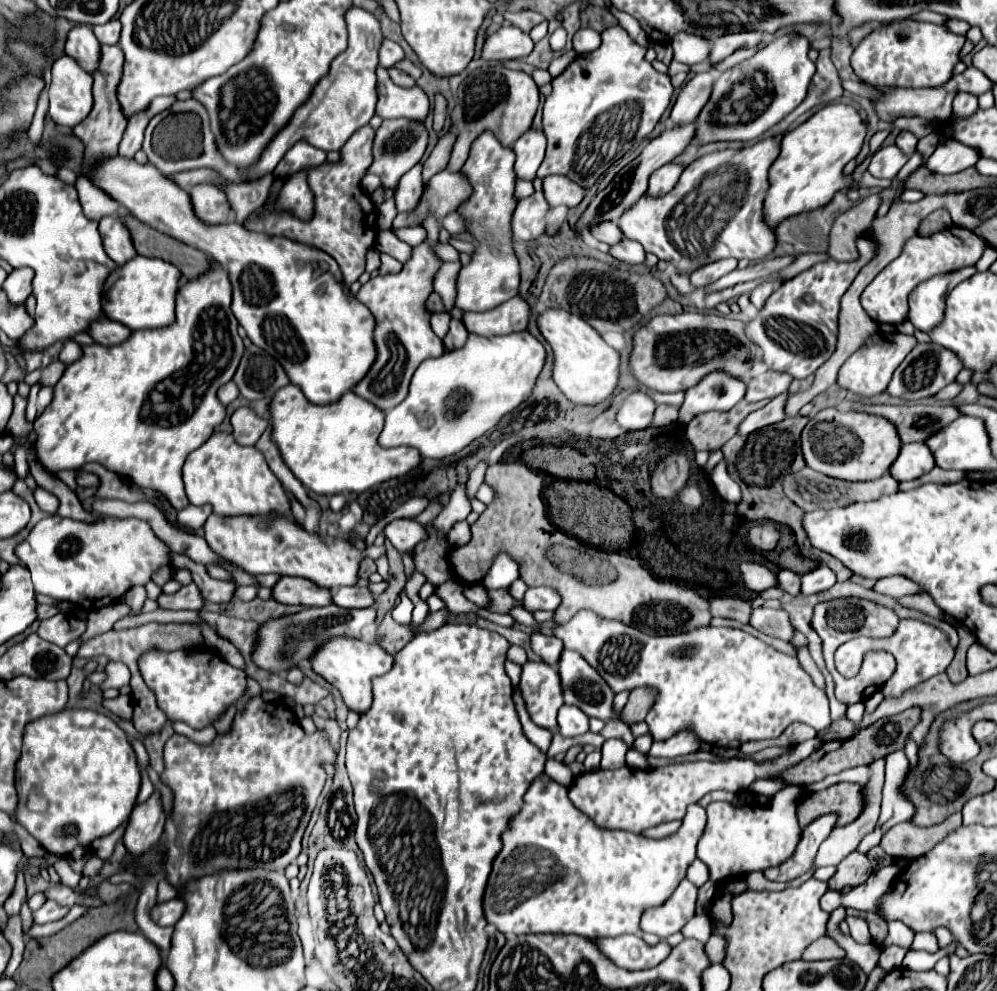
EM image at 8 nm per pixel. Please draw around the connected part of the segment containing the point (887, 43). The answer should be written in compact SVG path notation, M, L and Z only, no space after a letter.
M902 19L892 25L882 25L874 29L870 35L866 35L860 45L854 49L852 55L852 69L860 77L860 81L866 81L870 85L892 85L892 87L940 87L950 81L954 65L960 61L960 49L964 45L966 37L952 35L952 31L944 29L944 25L914 21L914 19Z

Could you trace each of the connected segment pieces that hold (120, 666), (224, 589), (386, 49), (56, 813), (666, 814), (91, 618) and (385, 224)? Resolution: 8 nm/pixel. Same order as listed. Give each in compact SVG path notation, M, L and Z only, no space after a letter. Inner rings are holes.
M110 663L106 667L106 675L108 675L108 679L100 685L100 689L110 689L110 687L120 689L120 687L128 685L128 681L130 681L130 671L124 663Z
M172 553L172 567L174 569L188 569L192 573L194 583L198 585L202 597L212 603L228 603L234 595L236 585L232 581L220 581L208 575L206 567L194 561L186 561L186 555Z
M384 39L382 47L380 47L380 67L392 69L392 67L396 67L402 59L404 59L402 47L400 47L398 43L390 41L390 39Z
M64 709L60 713L34 719L24 727L22 755L16 761L16 791L16 821L26 827L26 831L48 853L68 855L76 845L82 843L84 847L88 847L96 837L112 833L130 817L140 791L140 769L126 733L110 717L90 709ZM30 793L36 793L46 801L44 809L32 811L28 807Z
M810 739L792 749L792 753L786 753L784 757L778 757L774 761L764 761L762 765L756 765L748 759L722 759L722 761L684 761L684 763L672 763L666 767L650 769L650 771L638 771L620 767L616 771L586 771L580 777L574 779L574 785L568 787L570 801L584 811L598 827L606 829L622 829L640 833L648 827L656 827L666 821L674 821L684 817L686 807L694 801L700 801L706 793L724 789L732 793L746 793L748 785L756 779L768 779L776 777L776 773L782 773L784 769L796 765L804 757L808 757L814 749L822 745L820 739Z
M114 603L114 605L110 605L110 607L102 607L102 609L98 609L98 611L92 611L92 613L88 615L88 619L86 619L88 627L86 627L86 631L84 631L82 643L88 641L88 639L92 639L92 637L96 637L96 635L100 635L100 633L104 633L104 631L110 631L112 625L114 625L118 619L122 619L122 617L128 615L128 611L130 611L130 607L128 607L126 603Z
M394 197L386 199L380 207L378 207L378 217L376 217L376 227L378 231L388 231L392 225L392 219L396 217L396 205L394 205Z

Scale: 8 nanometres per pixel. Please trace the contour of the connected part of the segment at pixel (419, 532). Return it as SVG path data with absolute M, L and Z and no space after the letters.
M396 519L396 521L388 523L382 533L400 553L414 549L422 539L428 537L424 525L420 525L412 519Z

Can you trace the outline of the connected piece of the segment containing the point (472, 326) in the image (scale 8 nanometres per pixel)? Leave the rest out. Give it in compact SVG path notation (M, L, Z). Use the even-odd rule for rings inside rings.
M512 297L504 305L498 305L496 309L484 311L484 313L464 313L462 323L468 333L476 333L482 337L494 337L494 335L506 335L526 329L530 309L528 303L522 297Z

